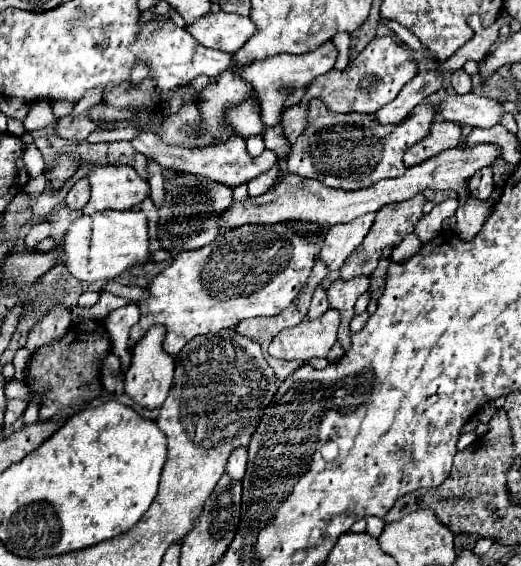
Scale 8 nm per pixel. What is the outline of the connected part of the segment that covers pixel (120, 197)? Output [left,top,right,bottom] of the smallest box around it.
[82,164,150,214]

